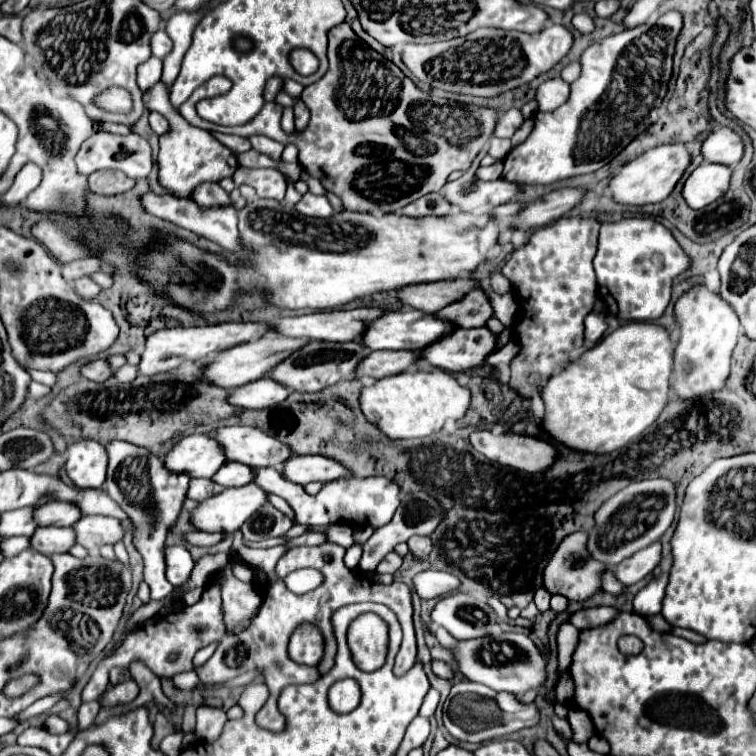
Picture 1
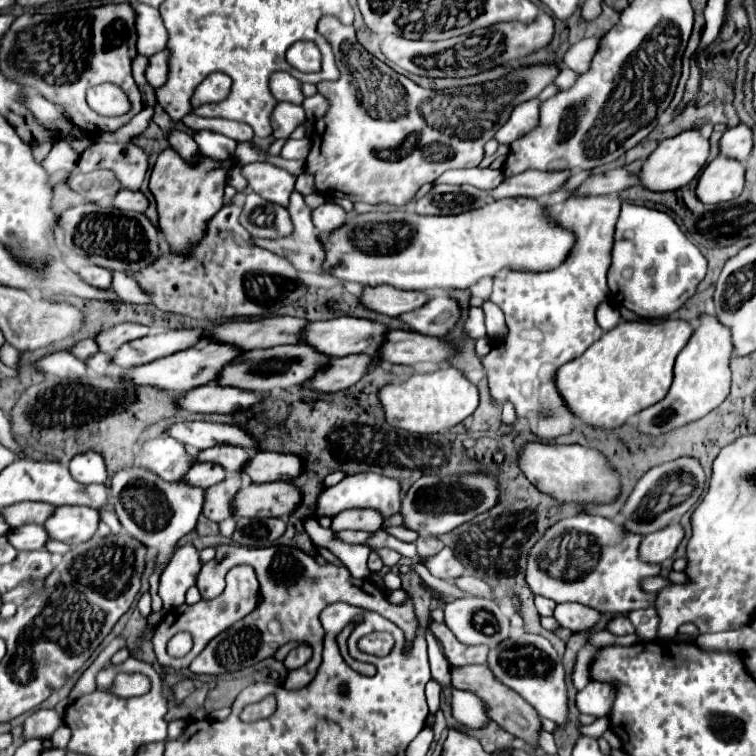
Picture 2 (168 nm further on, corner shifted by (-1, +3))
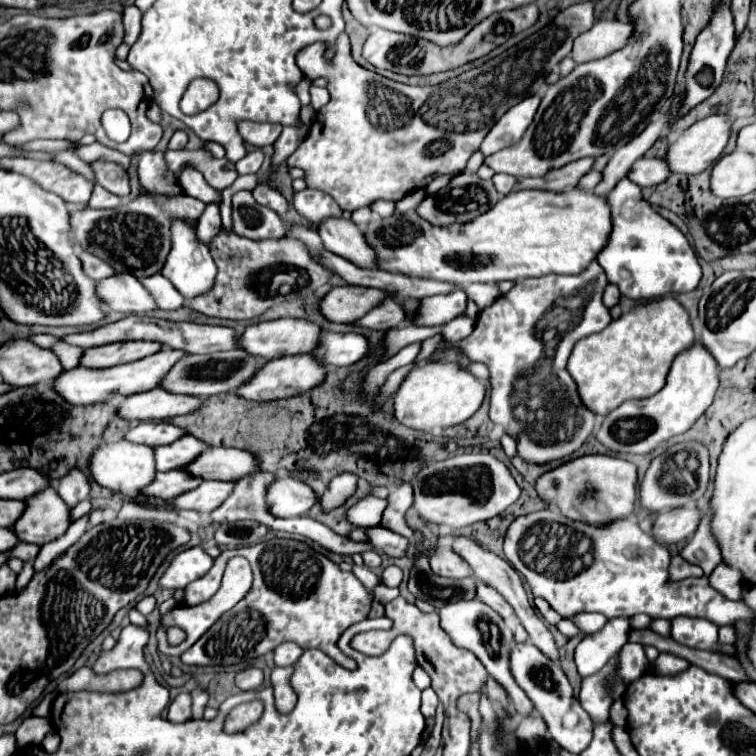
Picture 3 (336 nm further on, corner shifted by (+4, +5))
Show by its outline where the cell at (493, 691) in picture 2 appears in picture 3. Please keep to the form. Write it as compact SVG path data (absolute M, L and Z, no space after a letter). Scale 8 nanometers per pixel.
M492 678L486 682L486 694L490 696L490 700L498 700L502 704L502 708L506 706L506 694L504 694L504 688L500 688Z

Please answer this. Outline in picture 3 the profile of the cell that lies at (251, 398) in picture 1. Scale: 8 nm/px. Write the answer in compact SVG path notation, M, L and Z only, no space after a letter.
M156 388L126 396L116 406L116 416L122 420L166 420L172 416L188 414L198 406L200 400L194 396L170 394L162 388Z

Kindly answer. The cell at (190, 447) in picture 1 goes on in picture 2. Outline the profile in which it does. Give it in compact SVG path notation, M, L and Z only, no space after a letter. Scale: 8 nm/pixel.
M159 436L145 442L141 452L143 458L139 460L139 466L155 472L163 480L181 480L185 472L197 464L197 460L193 460L195 452L171 436Z

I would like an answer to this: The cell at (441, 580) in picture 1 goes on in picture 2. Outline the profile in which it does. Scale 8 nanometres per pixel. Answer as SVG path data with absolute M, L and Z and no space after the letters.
M459 576L455 580L455 586L471 596L491 596L491 588L481 578L475 576Z

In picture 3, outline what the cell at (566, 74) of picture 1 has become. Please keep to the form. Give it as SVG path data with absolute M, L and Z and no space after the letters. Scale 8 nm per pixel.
M598 20L588 32L584 32L584 34L580 34L580 38L576 38L574 50L570 56L576 60L576 64L604 58L604 56L620 50L620 46L626 46L628 38L632 38L632 34L634 34L632 22Z

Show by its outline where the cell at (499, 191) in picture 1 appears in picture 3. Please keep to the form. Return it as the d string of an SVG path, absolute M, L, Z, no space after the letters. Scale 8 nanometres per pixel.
M582 158L576 162L570 162L568 166L562 166L558 170L548 172L542 178L524 178L520 180L522 188L538 188L538 190L554 190L554 192L564 192L572 190L578 186L578 180L592 170L594 158Z

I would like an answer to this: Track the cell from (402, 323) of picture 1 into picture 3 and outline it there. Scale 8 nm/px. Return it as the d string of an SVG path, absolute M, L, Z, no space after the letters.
M280 318L246 326L236 342L238 348L248 350L248 354L258 354L260 358L272 360L288 354L312 352L318 336L320 328L308 320Z

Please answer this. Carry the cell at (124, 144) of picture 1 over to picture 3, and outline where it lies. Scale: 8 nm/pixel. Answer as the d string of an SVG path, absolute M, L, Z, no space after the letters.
M94 162L92 164L94 174L96 174L96 182L106 188L108 192L120 196L120 198L128 198L130 194L130 180L128 174L112 162Z

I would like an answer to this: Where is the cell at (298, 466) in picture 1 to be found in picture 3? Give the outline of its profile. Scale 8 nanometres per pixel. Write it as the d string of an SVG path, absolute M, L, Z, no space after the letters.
M208 448L196 462L190 462L186 466L186 472L190 472L196 478L202 480L224 480L234 482L240 480L246 474L252 474L258 470L256 458L246 450L236 448Z

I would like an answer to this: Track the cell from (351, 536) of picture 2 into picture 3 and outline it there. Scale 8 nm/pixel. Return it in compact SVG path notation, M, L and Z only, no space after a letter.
M374 526L374 528L368 528L364 530L370 538L370 544L376 548L376 552L384 552L392 558L404 558L406 552L408 552L408 546L410 546L410 540L388 530L388 528L382 528L382 526Z

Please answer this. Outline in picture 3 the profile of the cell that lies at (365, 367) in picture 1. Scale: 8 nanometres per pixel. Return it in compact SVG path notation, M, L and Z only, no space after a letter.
M292 354L292 356L268 360L260 368L260 374L256 374L256 378L252 378L252 382L248 382L248 386L240 386L240 390L236 390L236 396L246 398L246 400L288 398L288 396L296 396L312 386L318 386L324 380L324 374L326 374L324 366L312 354Z

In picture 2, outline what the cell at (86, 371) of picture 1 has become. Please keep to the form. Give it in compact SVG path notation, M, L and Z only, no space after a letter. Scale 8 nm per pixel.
M55 352L55 354L49 354L43 360L39 360L37 368L45 374L77 380L77 378L85 376L87 364L83 360L79 360L77 356L73 356L71 352Z

